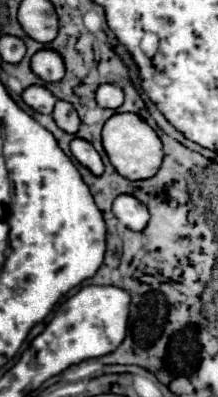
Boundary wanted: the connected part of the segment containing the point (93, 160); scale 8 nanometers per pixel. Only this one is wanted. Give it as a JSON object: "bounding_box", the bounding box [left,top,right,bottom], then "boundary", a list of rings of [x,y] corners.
{"bounding_box":[71,138,103,174],"boundary":[[[73,138],[71,140],[71,152],[73,156],[85,166],[89,168],[93,174],[103,174],[103,162],[101,156],[97,154],[97,150],[91,146],[91,142],[83,140],[83,138]]]}

